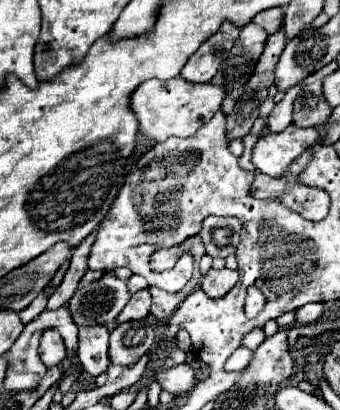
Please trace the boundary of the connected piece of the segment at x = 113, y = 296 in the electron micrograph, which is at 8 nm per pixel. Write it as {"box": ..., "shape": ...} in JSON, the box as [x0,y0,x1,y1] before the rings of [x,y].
{"box":[68,273,130,325],"shape":[[[104,273],[102,279],[80,287],[68,301],[68,309],[76,325],[110,325],[130,297],[126,281]]]}

